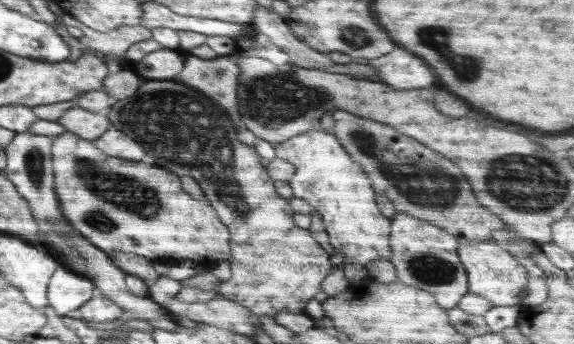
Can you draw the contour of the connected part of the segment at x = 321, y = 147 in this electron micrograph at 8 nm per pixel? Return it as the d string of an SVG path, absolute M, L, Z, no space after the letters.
M313 124L313 127L305 133L300 133L287 141L278 143L274 146L277 157L292 163L296 174L288 181L291 186L291 193L294 198L303 199L310 203L317 210L323 223L325 231L328 233L330 244L334 247L335 255L343 253L345 255L344 263L360 263L367 267L368 263L379 258L385 258L390 261L390 219L385 217L375 203L375 191L372 189L370 179L361 171L361 167L351 156L337 143L337 138L333 131L324 130L319 124Z

